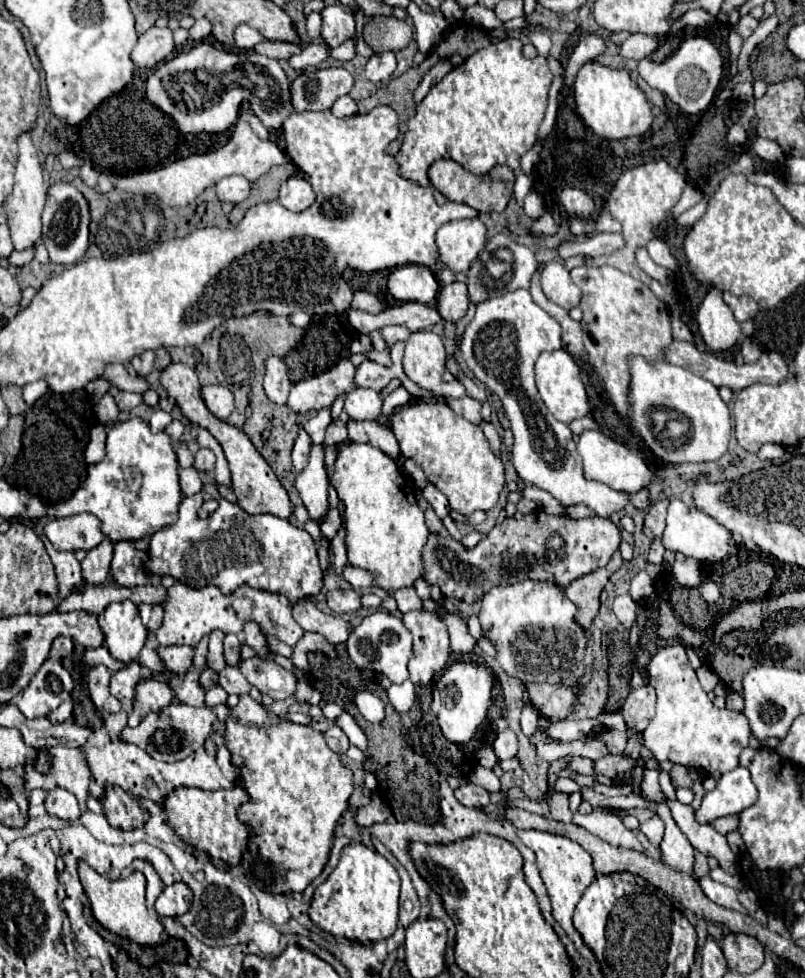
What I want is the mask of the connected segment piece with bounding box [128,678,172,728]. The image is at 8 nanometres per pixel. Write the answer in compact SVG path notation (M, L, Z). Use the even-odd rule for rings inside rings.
M142 678L136 688L134 710L128 716L128 726L136 728L136 724L140 724L144 716L148 716L148 712L160 712L160 708L166 708L170 704L170 700L172 700L172 688L168 688L168 684Z

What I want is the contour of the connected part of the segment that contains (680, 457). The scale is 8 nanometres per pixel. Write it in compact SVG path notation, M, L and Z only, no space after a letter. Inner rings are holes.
M636 356L630 360L630 374L632 374L632 384L630 384L630 400L632 400L632 424L638 428L642 434L646 446L664 462L672 464L686 464L686 462L710 462L718 460L726 450L728 450L728 440L732 432L732 420L730 420L730 410L726 402L720 398L718 388L688 372L686 368L668 364L668 362L652 362L648 364L644 358ZM654 410L674 410L684 414L690 420L690 428L686 438L680 442L680 448L666 450L654 436L652 432L652 412Z

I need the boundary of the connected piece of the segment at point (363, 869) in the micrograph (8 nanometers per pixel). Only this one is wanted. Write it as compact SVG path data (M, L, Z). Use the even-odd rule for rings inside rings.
M350 844L342 850L334 872L316 888L310 906L310 920L336 938L356 942L380 942L392 936L398 924L400 878L394 866L364 844Z

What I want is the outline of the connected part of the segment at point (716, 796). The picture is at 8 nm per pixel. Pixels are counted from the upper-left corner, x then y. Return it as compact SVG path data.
M738 766L732 772L722 774L716 788L706 792L700 808L694 812L698 824L712 824L720 816L740 814L744 808L752 806L758 798L756 786L750 780L750 772L744 766Z

